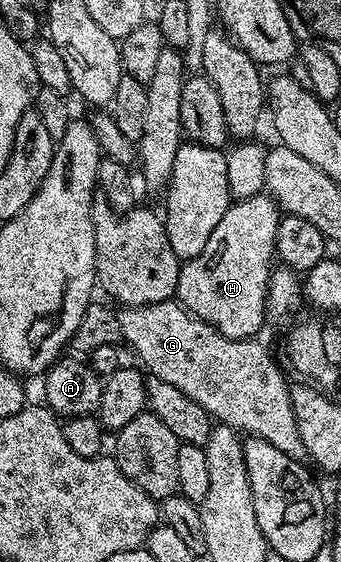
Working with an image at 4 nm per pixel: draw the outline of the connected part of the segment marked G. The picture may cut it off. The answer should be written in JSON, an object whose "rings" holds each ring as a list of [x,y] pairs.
{"rings":[[[171,299],[156,302],[153,305],[121,308],[118,313],[121,338],[140,356],[139,364],[151,376],[162,379],[172,386],[178,387],[194,403],[198,403],[208,412],[208,416],[221,425],[229,425],[244,435],[255,435],[266,439],[278,451],[286,451],[286,455],[297,459],[305,456],[302,435],[298,435],[298,423],[294,419],[292,396],[289,382],[284,382],[278,366],[272,357],[259,345],[259,340],[230,339],[218,333],[213,325],[188,312],[179,301]]]}

